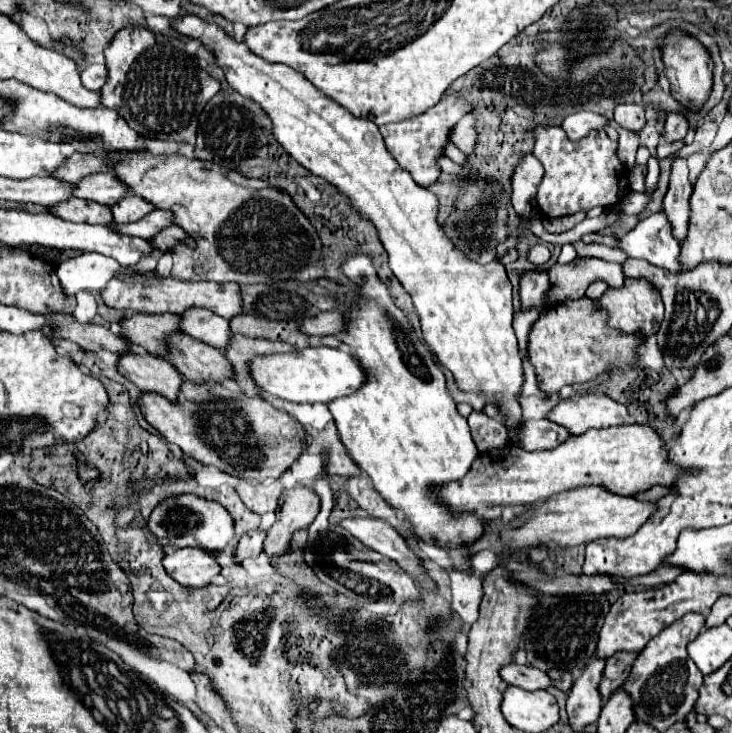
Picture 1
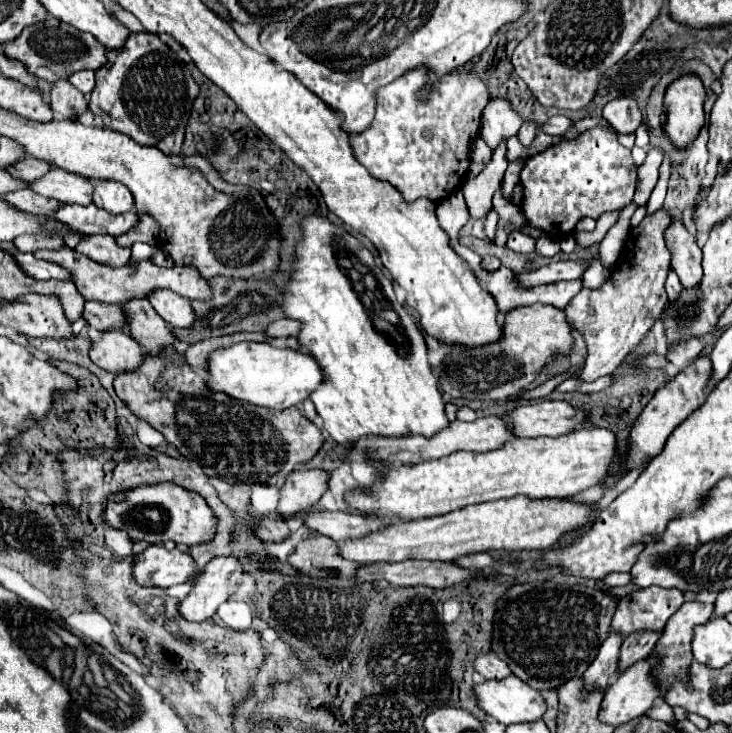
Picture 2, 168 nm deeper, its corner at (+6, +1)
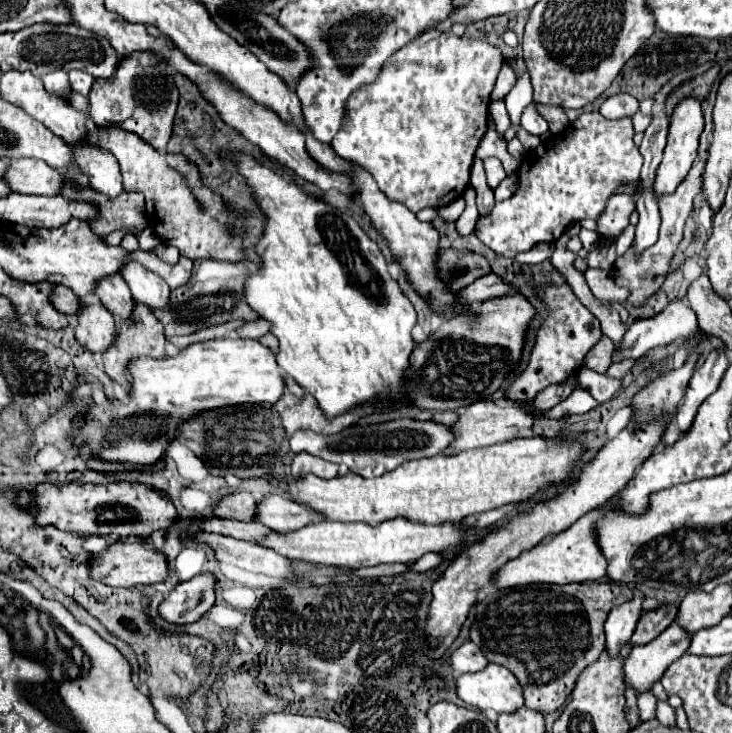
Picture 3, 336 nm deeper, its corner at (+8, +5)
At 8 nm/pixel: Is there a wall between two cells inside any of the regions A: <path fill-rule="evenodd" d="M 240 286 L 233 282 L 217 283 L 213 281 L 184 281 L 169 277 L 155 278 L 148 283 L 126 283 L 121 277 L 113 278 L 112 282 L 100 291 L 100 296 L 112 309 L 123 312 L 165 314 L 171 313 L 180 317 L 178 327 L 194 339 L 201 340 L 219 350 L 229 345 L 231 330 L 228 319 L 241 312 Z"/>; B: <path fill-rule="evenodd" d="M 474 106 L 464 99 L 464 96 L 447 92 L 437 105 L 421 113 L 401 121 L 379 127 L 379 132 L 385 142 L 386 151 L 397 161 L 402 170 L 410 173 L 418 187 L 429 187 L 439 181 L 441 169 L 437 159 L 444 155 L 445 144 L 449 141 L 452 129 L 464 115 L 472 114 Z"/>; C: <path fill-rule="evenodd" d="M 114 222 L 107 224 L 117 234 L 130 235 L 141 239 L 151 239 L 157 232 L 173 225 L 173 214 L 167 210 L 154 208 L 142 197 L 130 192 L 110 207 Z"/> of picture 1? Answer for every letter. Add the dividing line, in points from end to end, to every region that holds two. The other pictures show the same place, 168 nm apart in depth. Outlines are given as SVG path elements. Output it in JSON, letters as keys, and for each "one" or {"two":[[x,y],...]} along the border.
{"A":{"two":[[178,315],[188,306],[200,306],[211,310],[227,320]]},"B":"one","C":{"two":[[154,208],[132,222],[113,222]]}}

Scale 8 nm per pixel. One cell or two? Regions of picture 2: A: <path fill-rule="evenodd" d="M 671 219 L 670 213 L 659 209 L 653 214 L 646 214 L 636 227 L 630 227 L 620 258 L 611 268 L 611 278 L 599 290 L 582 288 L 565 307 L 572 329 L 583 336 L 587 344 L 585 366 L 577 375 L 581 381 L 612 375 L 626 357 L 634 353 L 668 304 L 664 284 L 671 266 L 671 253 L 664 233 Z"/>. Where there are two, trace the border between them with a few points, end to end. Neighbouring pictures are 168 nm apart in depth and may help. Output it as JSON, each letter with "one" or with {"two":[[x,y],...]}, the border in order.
{"A":"one"}

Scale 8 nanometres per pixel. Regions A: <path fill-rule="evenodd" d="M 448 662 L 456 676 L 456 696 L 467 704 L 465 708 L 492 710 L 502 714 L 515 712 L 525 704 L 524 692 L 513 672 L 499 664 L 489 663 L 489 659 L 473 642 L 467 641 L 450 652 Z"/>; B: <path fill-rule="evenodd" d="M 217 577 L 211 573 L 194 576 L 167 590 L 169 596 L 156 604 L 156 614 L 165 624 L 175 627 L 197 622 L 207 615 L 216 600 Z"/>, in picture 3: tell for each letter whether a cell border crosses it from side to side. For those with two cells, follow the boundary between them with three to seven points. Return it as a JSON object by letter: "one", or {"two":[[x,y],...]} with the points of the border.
{"A":{"two":[[490,664],[478,671],[460,673],[456,676]]},"B":"one"}

